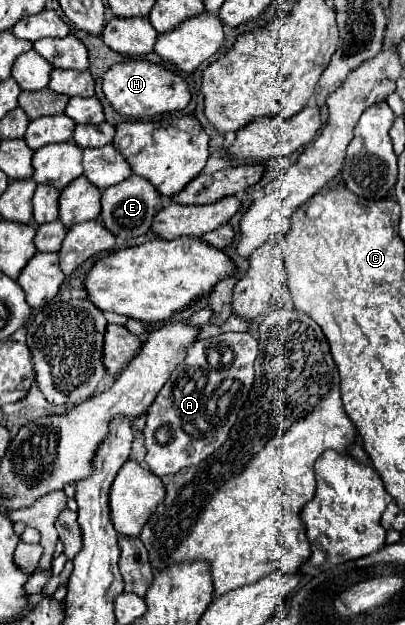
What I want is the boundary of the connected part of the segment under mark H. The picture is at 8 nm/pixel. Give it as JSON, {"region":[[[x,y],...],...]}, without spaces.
{"region":[[[126,60],[114,64],[104,74],[104,96],[112,104],[112,108],[130,118],[148,118],[162,112],[176,112],[188,106],[190,90],[182,76],[176,72],[150,62],[150,60]]]}

